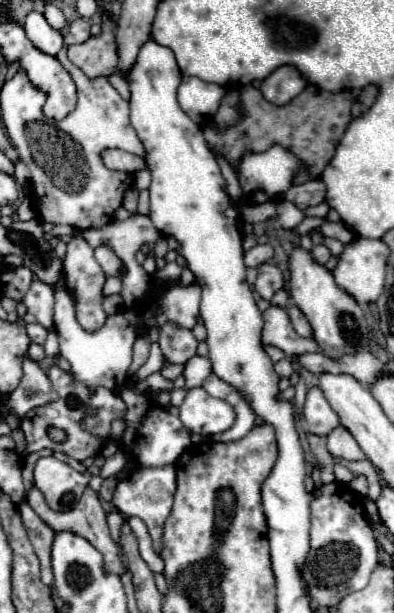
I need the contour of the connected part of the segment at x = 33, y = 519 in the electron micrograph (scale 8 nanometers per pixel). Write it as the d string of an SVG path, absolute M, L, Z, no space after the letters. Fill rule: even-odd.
M28 502L20 504L20 514L22 514L22 522L28 530L28 538L32 542L32 548L40 560L40 570L42 570L42 582L52 586L54 584L54 574L52 574L52 566L50 566L50 546L54 540L54 530L50 530L50 526L46 526L38 514L28 506Z

